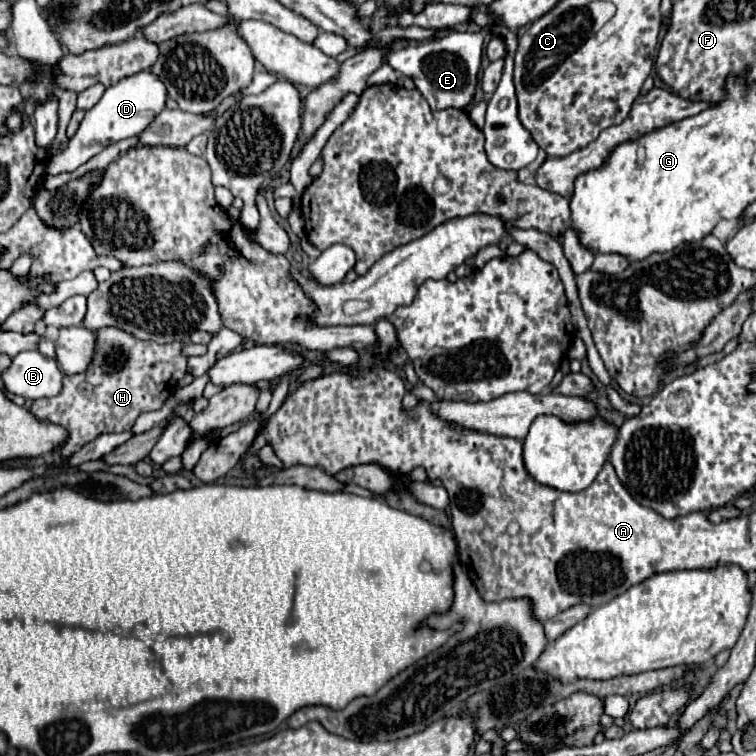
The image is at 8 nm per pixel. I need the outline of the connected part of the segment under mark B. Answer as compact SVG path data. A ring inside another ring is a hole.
M37 350L21 352L13 358L13 364L3 372L3 382L7 392L23 398L49 398L57 396L63 388L63 372L57 362L45 358Z

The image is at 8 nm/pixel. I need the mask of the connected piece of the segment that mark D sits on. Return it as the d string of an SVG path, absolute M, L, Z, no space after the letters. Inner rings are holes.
M139 72L137 76L119 80L115 86L105 90L101 100L91 110L87 110L79 130L69 140L67 148L51 158L47 166L47 174L73 172L77 166L87 162L91 156L101 152L105 146L119 142L123 138L129 138L129 136L137 136L165 108L165 100L167 100L165 86L151 72Z

